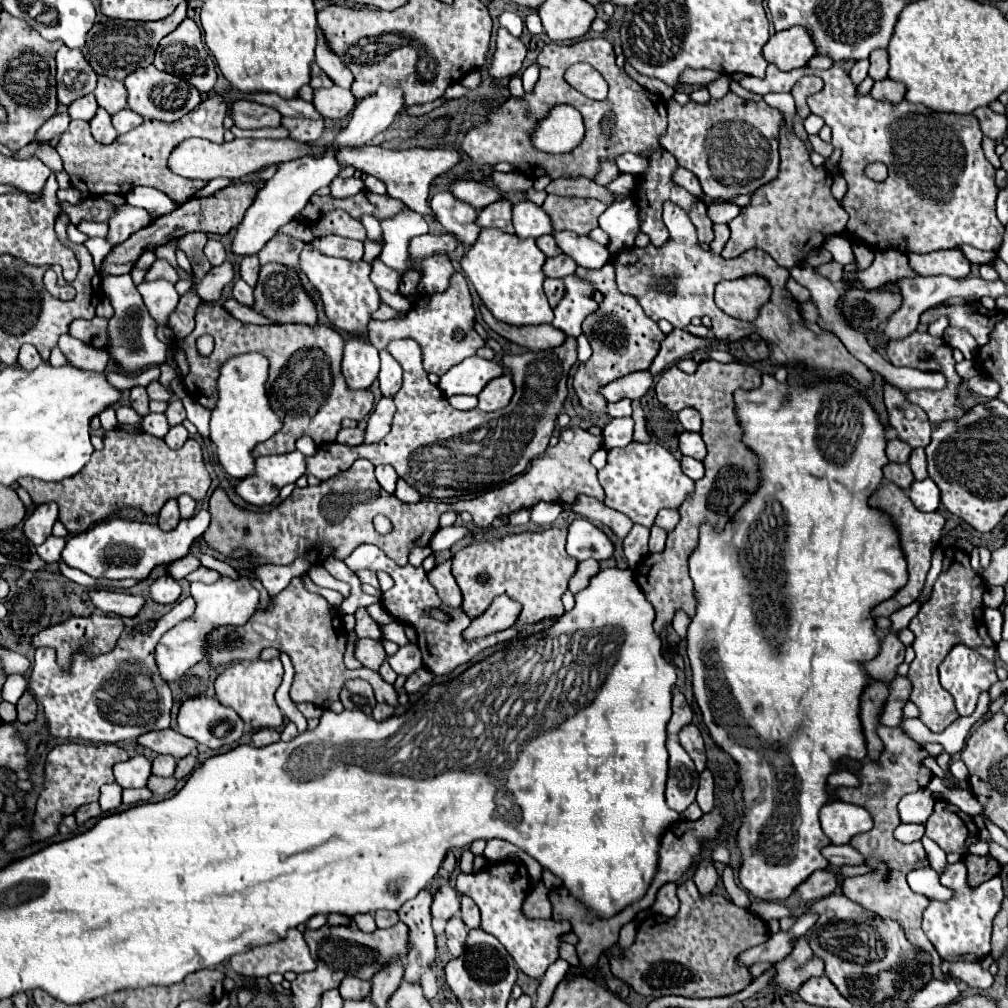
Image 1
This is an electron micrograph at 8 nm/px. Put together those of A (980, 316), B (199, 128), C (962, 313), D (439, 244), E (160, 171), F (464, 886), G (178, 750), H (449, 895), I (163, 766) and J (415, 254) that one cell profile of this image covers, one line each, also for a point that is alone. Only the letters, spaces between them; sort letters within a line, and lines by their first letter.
A C
B E
D J
F
G
H
I

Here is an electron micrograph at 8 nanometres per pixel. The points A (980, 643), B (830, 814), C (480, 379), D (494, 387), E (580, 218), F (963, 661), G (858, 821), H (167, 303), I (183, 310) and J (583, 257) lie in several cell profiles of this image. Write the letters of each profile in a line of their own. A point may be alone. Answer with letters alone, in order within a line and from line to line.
A
B G
C
D
E
F
H
I
J

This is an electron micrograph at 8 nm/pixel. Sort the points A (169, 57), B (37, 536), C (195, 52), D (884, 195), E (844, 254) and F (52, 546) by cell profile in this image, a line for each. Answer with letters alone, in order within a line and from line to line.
A C
B
D
E
F

